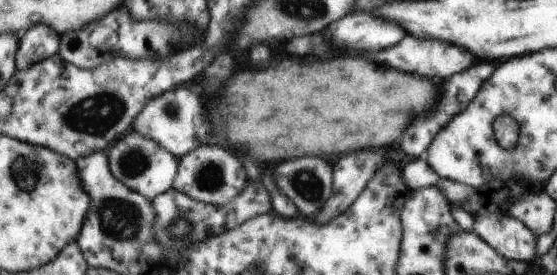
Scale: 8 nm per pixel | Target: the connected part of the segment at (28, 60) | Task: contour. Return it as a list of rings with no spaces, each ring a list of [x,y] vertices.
[[[33,26],[33,30],[29,30],[21,40],[21,50],[16,56],[17,69],[29,69],[37,62],[52,58],[59,50],[59,34],[55,34],[55,30],[47,26]]]

